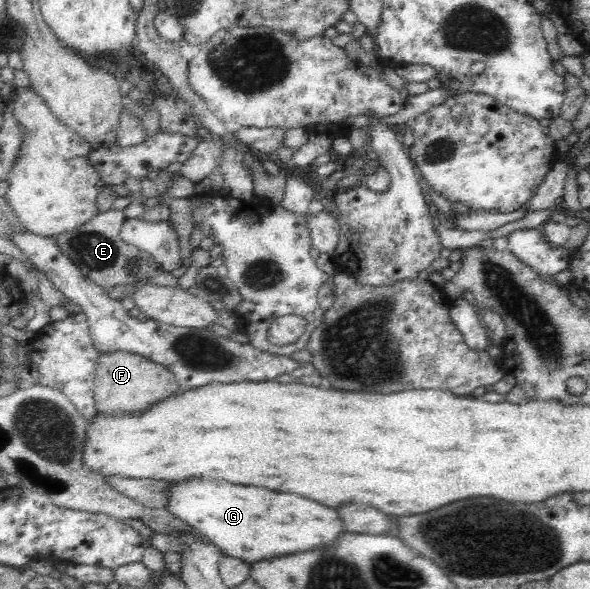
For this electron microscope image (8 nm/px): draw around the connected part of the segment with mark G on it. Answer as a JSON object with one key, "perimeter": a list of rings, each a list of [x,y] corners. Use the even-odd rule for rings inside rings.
{"perimeter":[[[198,479],[170,483],[170,501],[164,509],[210,539],[224,555],[249,563],[330,545],[345,531],[335,508],[290,493],[230,485],[226,481]]]}

